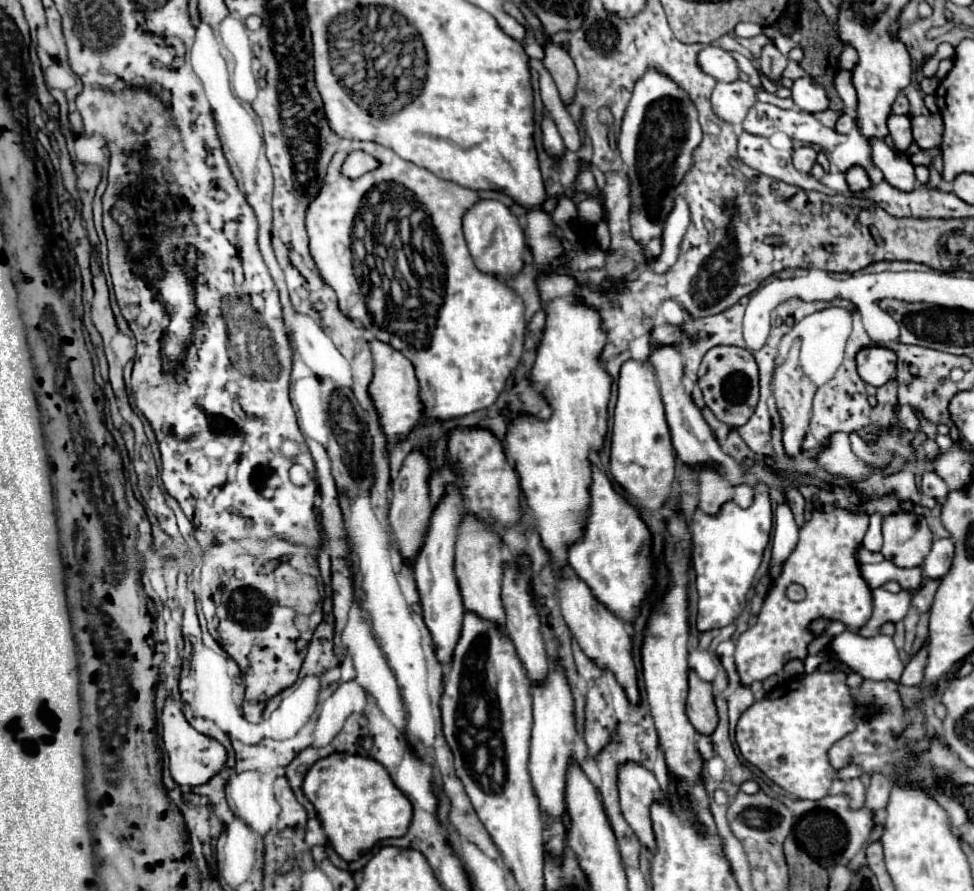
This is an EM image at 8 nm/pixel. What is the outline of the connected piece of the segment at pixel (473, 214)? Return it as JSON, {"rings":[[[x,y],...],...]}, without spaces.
{"rings":[[[479,200],[471,210],[463,214],[463,234],[475,264],[483,272],[495,272],[497,276],[511,276],[523,268],[525,232],[517,222],[517,216],[499,200]]]}

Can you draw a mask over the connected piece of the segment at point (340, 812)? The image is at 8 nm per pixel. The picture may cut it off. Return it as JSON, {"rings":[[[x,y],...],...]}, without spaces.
{"rings":[[[335,752],[327,758],[321,758],[307,772],[305,782],[303,782],[303,792],[313,802],[315,810],[319,814],[319,820],[323,824],[323,830],[327,834],[329,844],[347,862],[357,860],[365,850],[371,850],[377,842],[381,842],[385,838],[403,836],[407,832],[409,824],[411,824],[413,808],[411,808],[409,798],[393,784],[393,780],[391,780],[389,772],[385,770],[385,766],[379,764],[377,760],[369,758],[369,756],[353,756],[353,754]]]}

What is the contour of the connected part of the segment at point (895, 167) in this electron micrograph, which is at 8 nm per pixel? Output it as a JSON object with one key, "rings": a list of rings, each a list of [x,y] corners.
{"rings":[[[869,138],[867,140],[873,164],[883,172],[883,178],[897,190],[911,192],[917,186],[917,178],[913,172],[913,164],[901,156],[897,156],[883,140]]]}

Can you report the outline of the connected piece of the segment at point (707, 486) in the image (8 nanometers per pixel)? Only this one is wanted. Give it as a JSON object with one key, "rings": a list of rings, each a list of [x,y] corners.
{"rings":[[[709,466],[699,468],[699,508],[707,514],[715,514],[727,500],[733,498],[733,486]]]}

